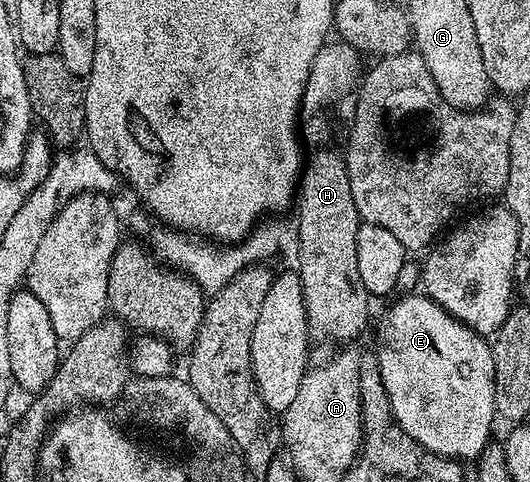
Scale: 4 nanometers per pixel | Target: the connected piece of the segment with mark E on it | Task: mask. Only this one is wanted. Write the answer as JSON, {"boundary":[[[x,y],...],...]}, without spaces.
{"boundary":[[[425,294],[419,296],[405,296],[402,300],[397,300],[385,312],[385,321],[381,324],[381,329],[377,332],[377,340],[381,345],[375,348],[379,358],[379,370],[383,374],[383,386],[387,386],[387,398],[391,402],[393,416],[409,437],[419,446],[431,450],[440,456],[447,456],[451,460],[466,462],[465,460],[476,461],[481,453],[491,444],[489,431],[493,428],[495,421],[495,358],[492,357],[493,349],[490,341],[484,335],[473,332],[463,322],[456,320],[447,310],[443,309],[435,301],[430,300]]]}

